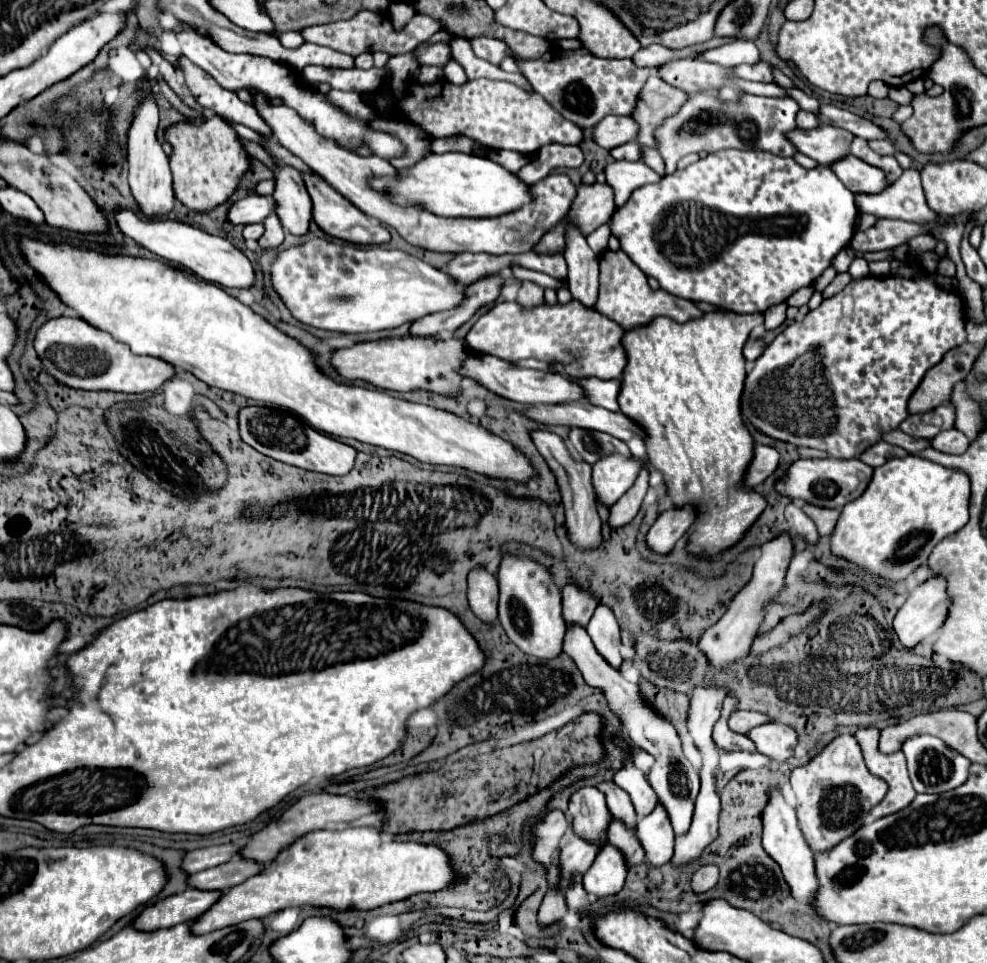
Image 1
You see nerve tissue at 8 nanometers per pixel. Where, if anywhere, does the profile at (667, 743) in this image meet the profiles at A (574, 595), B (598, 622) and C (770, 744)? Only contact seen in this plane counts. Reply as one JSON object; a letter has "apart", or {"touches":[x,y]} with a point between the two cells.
{"A":{"touches":[576,624]},"B":{"touches":[598,651]},"C":"apart"}

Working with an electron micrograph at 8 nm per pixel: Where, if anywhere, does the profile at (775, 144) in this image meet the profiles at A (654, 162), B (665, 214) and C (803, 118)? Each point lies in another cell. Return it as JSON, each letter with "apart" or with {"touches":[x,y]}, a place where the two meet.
{"A":{"touches":[662,159]},"B":{"touches":[751,149]},"C":{"touches":[795,119]}}

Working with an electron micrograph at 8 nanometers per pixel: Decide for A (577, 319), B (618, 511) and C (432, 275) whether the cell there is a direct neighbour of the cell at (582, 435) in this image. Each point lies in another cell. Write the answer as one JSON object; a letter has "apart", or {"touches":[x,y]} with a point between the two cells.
{"A":"apart","B":"apart","C":"apart"}

